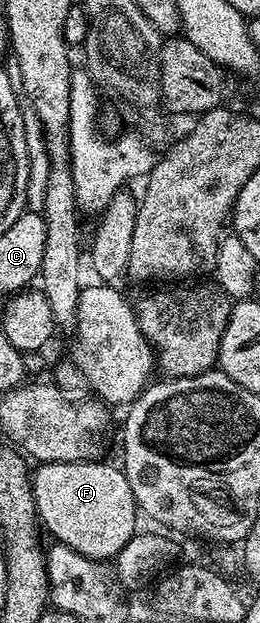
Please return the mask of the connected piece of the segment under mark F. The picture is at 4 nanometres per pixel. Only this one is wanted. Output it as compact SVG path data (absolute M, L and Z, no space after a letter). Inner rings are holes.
M106 460L87 462L43 462L32 471L33 495L37 505L37 517L44 529L60 545L71 548L88 558L116 559L118 552L138 533L137 501L127 484L127 476L120 465L112 466Z

